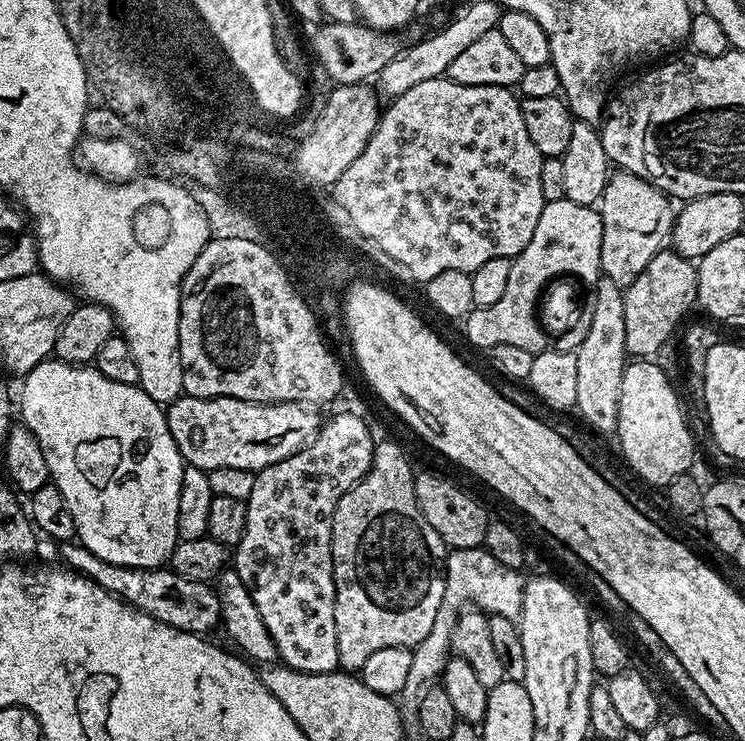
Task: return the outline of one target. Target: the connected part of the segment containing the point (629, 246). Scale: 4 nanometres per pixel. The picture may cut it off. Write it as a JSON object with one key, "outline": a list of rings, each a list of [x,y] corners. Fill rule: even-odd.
{"outline":[[[616,170],[609,175],[604,192],[598,201],[598,211],[602,218],[602,258],[600,259],[601,273],[615,284],[627,286],[646,270],[648,263],[669,243],[672,235],[674,208],[671,208],[669,197],[659,188],[623,170]]]}

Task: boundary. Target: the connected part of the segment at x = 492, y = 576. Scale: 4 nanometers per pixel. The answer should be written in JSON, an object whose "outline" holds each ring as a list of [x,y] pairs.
{"outline":[[[482,546],[457,548],[447,553],[444,601],[438,610],[438,618],[434,618],[434,626],[430,626],[430,634],[421,644],[416,645],[413,651],[408,679],[409,689],[427,689],[444,671],[444,664],[450,655],[450,643],[456,618],[467,605],[464,604],[467,600],[477,600],[480,603],[477,604],[479,611],[485,614],[505,616],[511,620],[519,617],[526,583],[525,577],[522,578],[520,575],[517,569],[502,566],[502,562],[498,562],[498,558],[494,558]]]}

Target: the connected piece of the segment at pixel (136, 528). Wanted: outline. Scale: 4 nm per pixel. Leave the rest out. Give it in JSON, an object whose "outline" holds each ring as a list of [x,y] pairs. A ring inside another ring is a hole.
{"outline":[[[49,358],[43,360],[33,372],[29,372],[27,376],[23,377],[22,384],[24,384],[24,393],[21,394],[20,400],[18,396],[18,412],[24,415],[22,420],[23,427],[29,428],[34,434],[34,438],[38,438],[38,446],[42,446],[42,458],[46,458],[46,466],[48,467],[48,475],[51,483],[55,484],[58,490],[62,490],[62,498],[66,498],[66,510],[70,510],[70,518],[74,518],[74,526],[76,527],[76,534],[79,543],[84,545],[86,550],[90,550],[98,558],[102,558],[106,562],[114,562],[118,566],[126,566],[127,568],[159,568],[169,563],[173,550],[178,543],[176,534],[176,527],[178,526],[178,494],[182,490],[182,474],[185,470],[185,462],[182,454],[178,450],[178,446],[174,442],[174,438],[170,434],[170,426],[168,425],[168,417],[165,409],[158,403],[154,402],[154,398],[150,398],[150,394],[146,394],[144,389],[134,384],[123,384],[122,382],[110,382],[110,378],[106,378],[94,366],[81,366],[78,364],[68,364],[64,360]]]}

